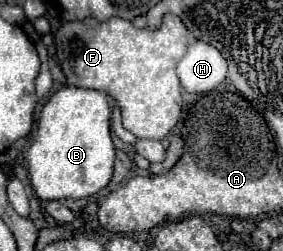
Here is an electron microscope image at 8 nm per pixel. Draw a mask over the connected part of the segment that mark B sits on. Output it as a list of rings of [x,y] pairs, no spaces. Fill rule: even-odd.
[[[66,86],[54,92],[38,118],[38,134],[26,154],[30,182],[40,200],[86,198],[112,178],[114,144],[110,138],[110,104],[100,90]]]

